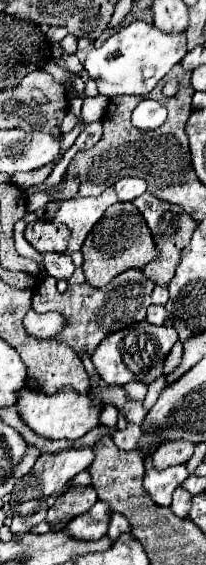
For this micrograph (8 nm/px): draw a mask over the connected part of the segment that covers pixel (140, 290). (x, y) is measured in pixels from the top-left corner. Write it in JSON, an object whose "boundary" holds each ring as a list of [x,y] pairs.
{"boundary":[[[129,269],[117,275],[103,289],[95,289],[83,283],[83,285],[71,285],[65,293],[57,293],[57,281],[51,277],[45,277],[35,289],[33,309],[37,313],[59,311],[61,315],[65,315],[67,325],[55,339],[67,341],[77,353],[85,351],[91,355],[91,351],[95,351],[95,347],[101,343],[105,335],[123,327],[131,327],[131,323],[139,323],[145,319],[147,307],[151,305],[153,289],[155,289],[155,283],[147,279],[141,269]]]}

